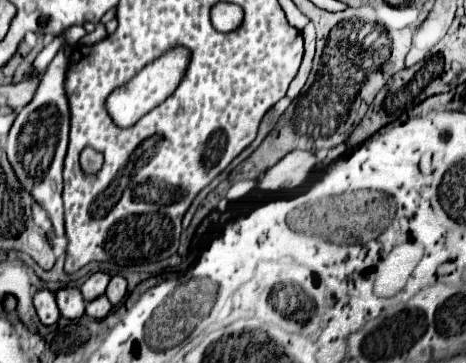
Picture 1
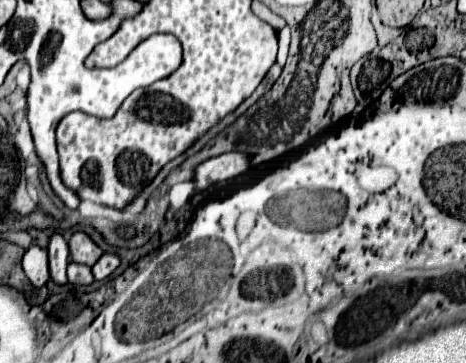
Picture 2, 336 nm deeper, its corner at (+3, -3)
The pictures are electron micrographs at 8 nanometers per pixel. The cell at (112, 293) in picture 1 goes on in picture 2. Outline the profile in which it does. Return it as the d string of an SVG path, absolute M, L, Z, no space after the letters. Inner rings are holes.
M103 254L103 256L99 258L99 262L93 266L93 276L95 276L95 280L103 282L105 278L109 278L109 276L115 272L117 266L119 266L119 258L117 258L115 254Z

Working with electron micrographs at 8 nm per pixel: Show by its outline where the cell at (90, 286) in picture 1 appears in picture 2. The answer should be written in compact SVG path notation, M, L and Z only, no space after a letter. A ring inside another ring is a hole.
M77 232L77 234L71 236L71 240L69 240L69 252L71 252L71 262L85 264L85 266L97 264L99 256L103 254L99 250L99 246L93 244L93 240L87 234L83 234L83 232Z

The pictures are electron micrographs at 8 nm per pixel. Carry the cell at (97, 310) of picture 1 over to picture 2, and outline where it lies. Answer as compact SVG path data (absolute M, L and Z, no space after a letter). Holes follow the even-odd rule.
M69 264L67 268L67 276L69 276L69 282L73 286L89 286L93 284L93 274L91 274L91 268L89 266L83 266L83 264Z

